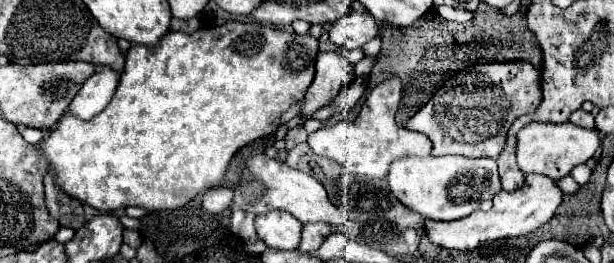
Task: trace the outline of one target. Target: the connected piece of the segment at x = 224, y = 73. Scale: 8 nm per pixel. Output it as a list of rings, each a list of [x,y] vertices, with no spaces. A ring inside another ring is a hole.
[[[227,22],[223,26],[217,28],[201,28],[193,34],[183,34],[183,32],[167,32],[155,46],[143,46],[143,44],[135,44],[129,48],[127,56],[125,56],[125,70],[121,74],[119,86],[115,90],[113,100],[107,104],[107,108],[103,112],[99,112],[97,116],[93,116],[91,120],[81,120],[71,112],[65,112],[57,126],[53,126],[47,134],[45,140],[41,140],[39,150],[45,156],[51,172],[55,174],[55,184],[61,192],[65,192],[69,198],[79,200],[99,212],[113,212],[119,208],[127,208],[127,206],[139,206],[145,208],[149,212],[167,212],[167,210],[177,210],[183,208],[189,200],[193,200],[199,192],[207,192],[211,188],[223,186],[225,180],[225,172],[229,166],[229,160],[233,158],[233,154],[263,136],[273,134],[279,126],[287,124],[291,118],[295,118],[301,112],[301,100],[307,92],[307,88],[313,82],[315,76],[315,58],[317,58],[317,50],[319,42],[311,36],[299,36],[295,32],[285,32],[285,30],[275,30],[271,26],[261,26],[261,24],[241,24],[241,22]]]

